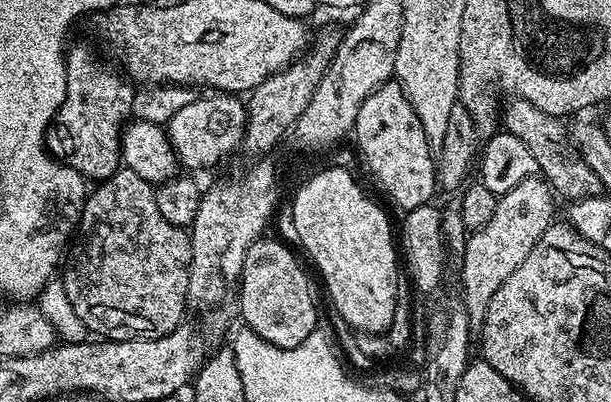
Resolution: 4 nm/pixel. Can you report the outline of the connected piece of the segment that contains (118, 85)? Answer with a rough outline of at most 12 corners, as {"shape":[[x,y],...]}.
{"shape":[[78,43],[56,116],[83,179],[123,162],[135,84]]}

